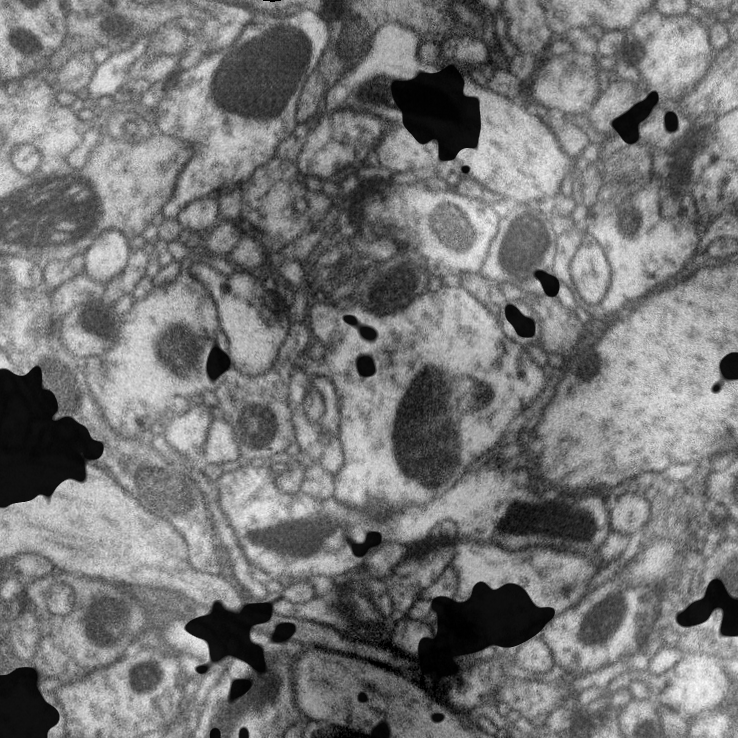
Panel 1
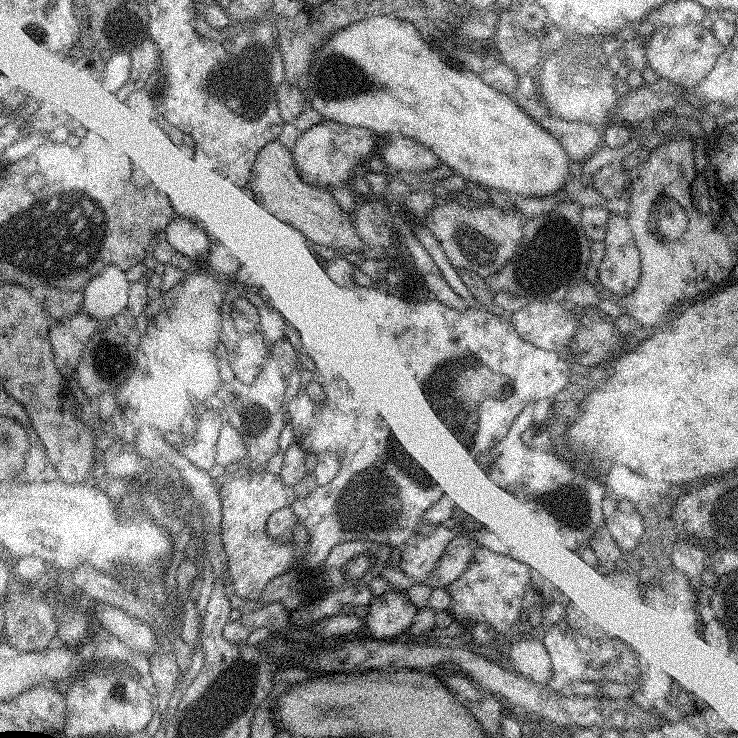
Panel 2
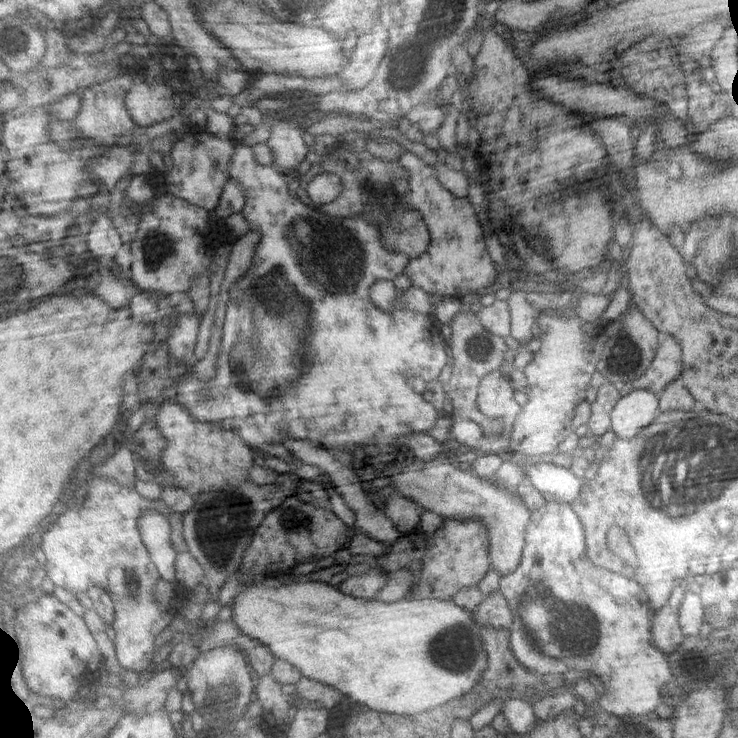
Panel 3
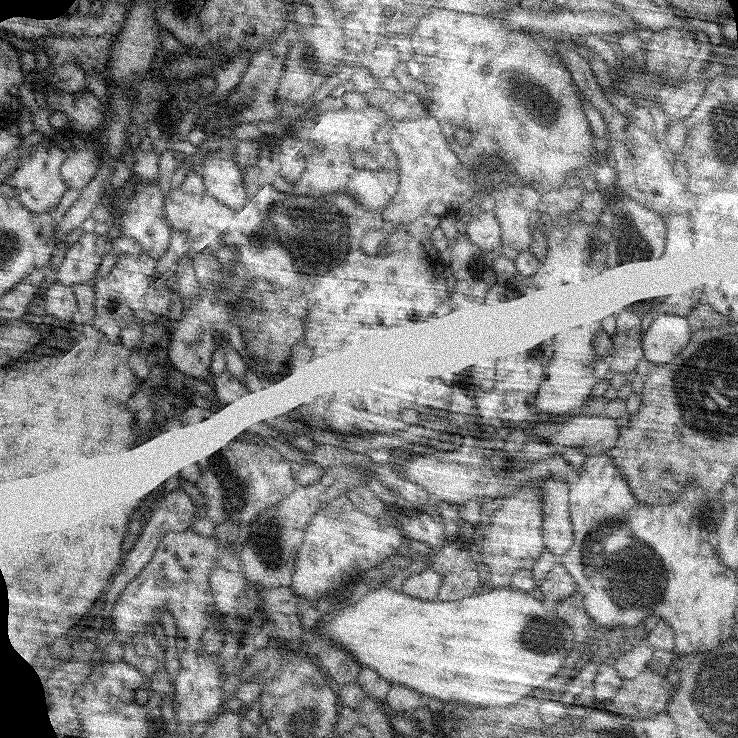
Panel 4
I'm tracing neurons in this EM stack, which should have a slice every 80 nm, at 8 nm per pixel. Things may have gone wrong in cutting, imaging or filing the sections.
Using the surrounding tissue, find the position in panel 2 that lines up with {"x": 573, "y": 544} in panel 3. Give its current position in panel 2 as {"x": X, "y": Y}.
{"x": 209, "y": 153}

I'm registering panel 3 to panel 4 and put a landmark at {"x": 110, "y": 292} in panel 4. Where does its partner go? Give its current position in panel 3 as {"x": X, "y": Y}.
{"x": 154, "y": 237}

